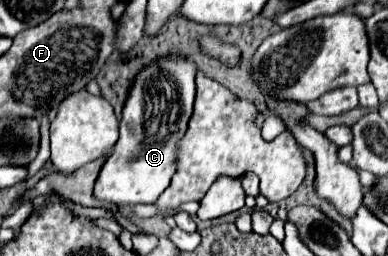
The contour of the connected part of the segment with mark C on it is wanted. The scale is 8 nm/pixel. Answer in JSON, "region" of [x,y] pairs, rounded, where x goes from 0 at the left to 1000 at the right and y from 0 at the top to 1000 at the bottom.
{"region":[[[482,215],[405,223],[338,324],[307,543],[245,707],[245,770],[281,793],[399,793],[451,684],[456,566],[482,512],[503,387],[503,254]]]}

